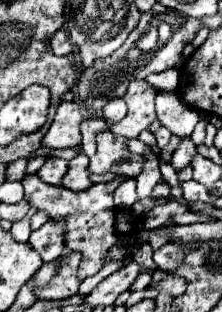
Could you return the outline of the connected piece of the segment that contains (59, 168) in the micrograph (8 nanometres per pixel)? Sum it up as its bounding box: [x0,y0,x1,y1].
[37,157,67,185]

